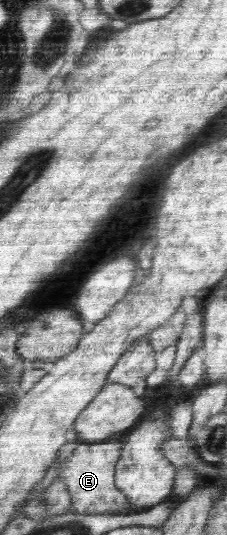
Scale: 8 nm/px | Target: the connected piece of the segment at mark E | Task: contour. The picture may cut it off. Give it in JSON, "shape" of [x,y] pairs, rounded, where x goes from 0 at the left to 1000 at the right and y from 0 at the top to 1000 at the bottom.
{"shape":[[[432,824],[427,828],[352,828],[313,847],[317,852],[300,860],[282,860],[282,867],[238,867],[220,875],[220,882],[150,908],[141,921],[115,931],[115,938],[150,929],[163,929],[211,907],[225,907],[229,897],[247,890],[273,888],[300,910],[300,921],[317,929],[317,946],[291,953],[344,961],[410,963],[410,961],[493,961],[546,963],[630,957],[626,950],[586,950],[586,946],[551,931],[546,923],[511,912],[507,871],[533,850],[542,826],[476,826]]]}

